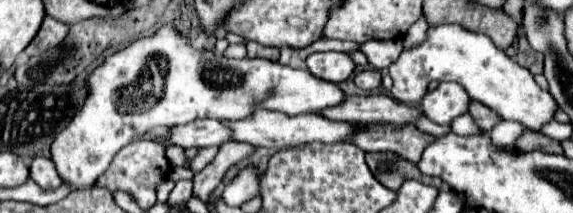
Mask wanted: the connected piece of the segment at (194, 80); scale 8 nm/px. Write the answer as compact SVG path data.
M163 26L157 30L157 34L141 38L125 50L111 54L101 66L93 70L93 74L89 76L89 96L83 108L69 122L69 126L53 140L51 158L57 166L61 180L67 182L71 190L85 190L95 186L97 178L109 168L113 156L123 146L127 146L135 136L141 138L151 128L177 126L201 118L241 120L253 114L255 108L277 110L289 116L305 112L317 114L323 108L337 106L339 102L343 102L343 98L345 94L339 90L337 84L321 80L309 70L283 66L279 62L269 62L263 58L227 60L221 54L193 48L191 42L183 38L173 26Z

